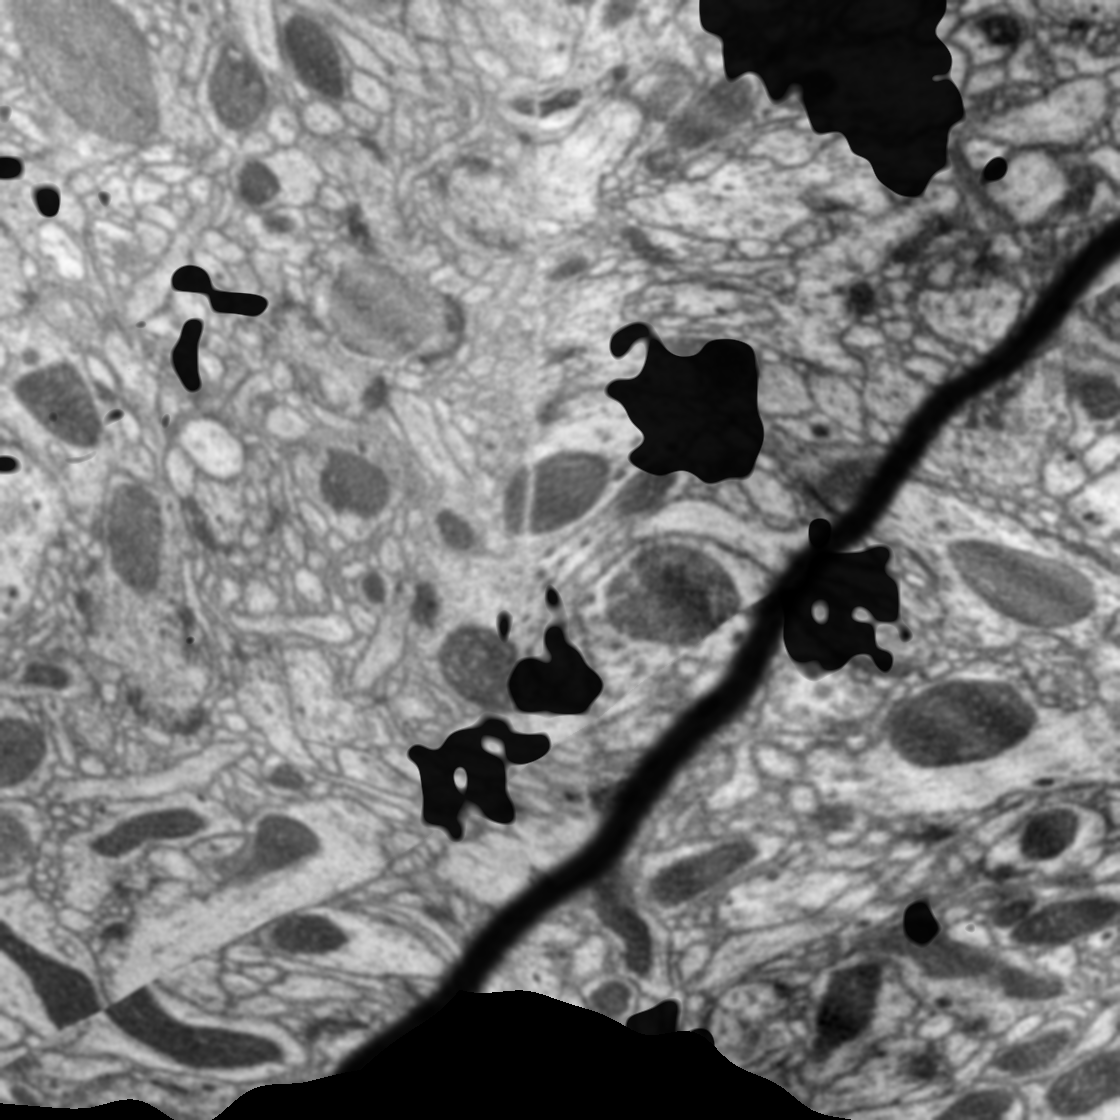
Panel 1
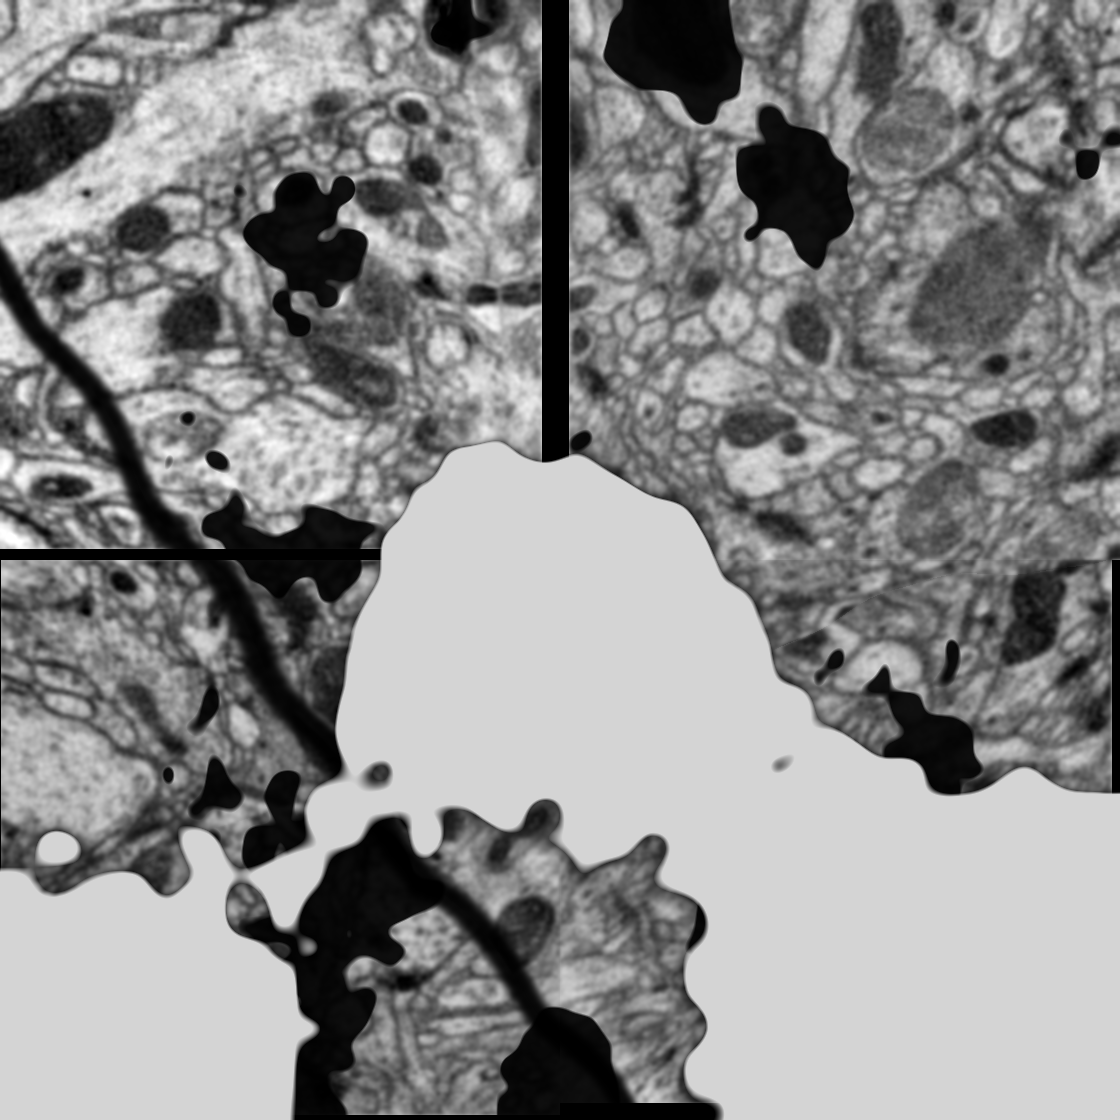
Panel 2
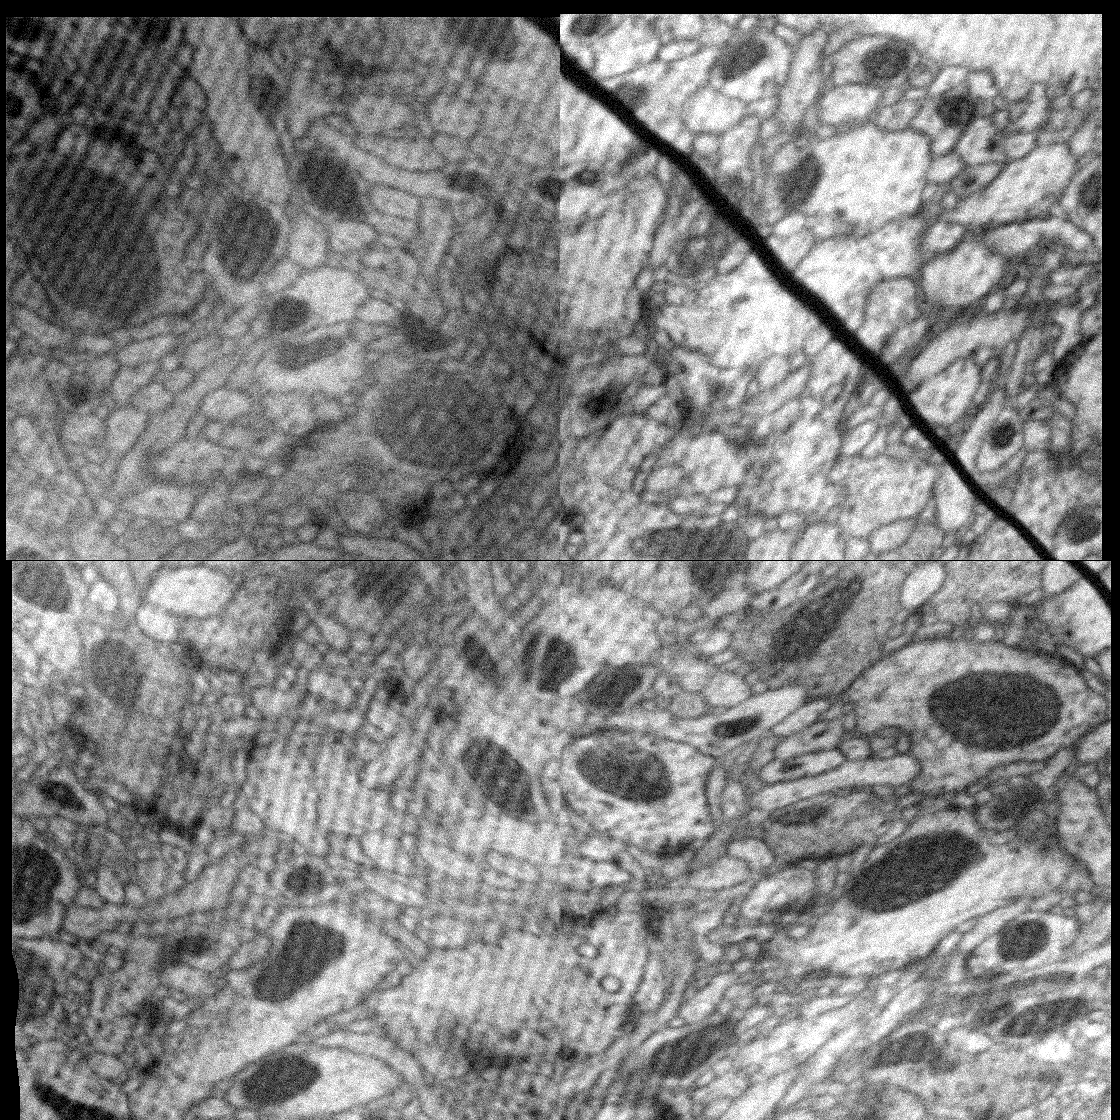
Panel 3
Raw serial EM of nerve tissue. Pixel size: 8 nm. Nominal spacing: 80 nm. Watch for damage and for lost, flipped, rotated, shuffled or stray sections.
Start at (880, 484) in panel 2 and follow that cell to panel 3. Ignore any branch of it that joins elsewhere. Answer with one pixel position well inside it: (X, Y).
(223, 405)

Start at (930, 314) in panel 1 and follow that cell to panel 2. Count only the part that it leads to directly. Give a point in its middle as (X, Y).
(123, 521)

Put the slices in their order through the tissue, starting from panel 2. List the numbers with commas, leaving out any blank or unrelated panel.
2, 3, 1

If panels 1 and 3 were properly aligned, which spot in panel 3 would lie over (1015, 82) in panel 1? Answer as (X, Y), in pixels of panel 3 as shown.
(966, 168)

